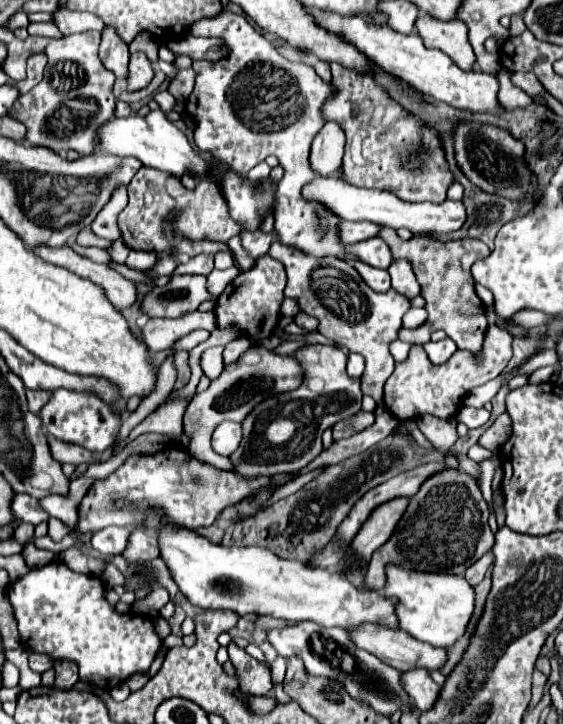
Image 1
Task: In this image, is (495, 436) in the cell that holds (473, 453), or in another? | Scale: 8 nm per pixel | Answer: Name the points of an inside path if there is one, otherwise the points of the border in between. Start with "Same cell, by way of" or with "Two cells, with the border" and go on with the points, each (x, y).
Two cells, with the border (479, 443), (482, 447), (488, 450), (492, 450), (493, 452), (499, 451)

